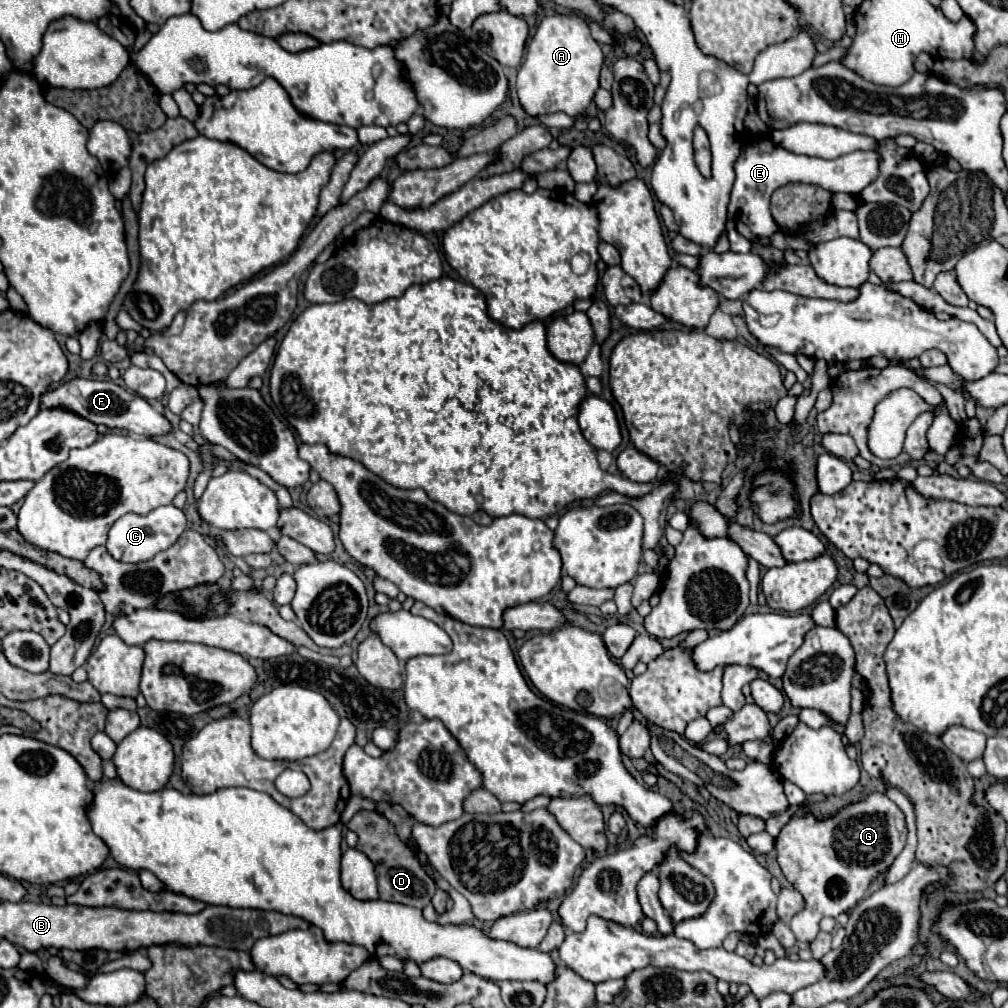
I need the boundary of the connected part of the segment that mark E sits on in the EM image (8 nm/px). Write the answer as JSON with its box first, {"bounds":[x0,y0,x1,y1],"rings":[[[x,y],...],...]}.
{"bounds":[729,136,879,236],"rings":[[[761,136],[745,142],[741,146],[741,154],[735,162],[735,184],[729,194],[729,218],[741,220],[749,226],[749,230],[757,236],[771,236],[779,230],[777,224],[771,222],[769,214],[769,198],[773,190],[785,184],[813,184],[821,186],[829,192],[847,192],[851,196],[859,196],[865,186],[869,186],[879,176],[879,154],[877,152],[851,152],[835,160],[823,160],[823,158],[811,158],[811,156],[799,156],[793,154],[777,144],[773,140]]]}

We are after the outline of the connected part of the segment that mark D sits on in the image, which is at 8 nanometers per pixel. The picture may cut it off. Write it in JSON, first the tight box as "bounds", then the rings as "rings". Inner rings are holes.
{"bounds":[347,810,437,908],"rings":[[[359,810],[349,822],[347,828],[353,830],[359,836],[357,850],[363,852],[375,866],[377,882],[379,882],[379,898],[385,902],[397,902],[413,908],[425,908],[431,902],[431,896],[435,894],[437,886],[435,882],[425,874],[413,852],[397,840],[395,828],[377,812],[373,810]]]}

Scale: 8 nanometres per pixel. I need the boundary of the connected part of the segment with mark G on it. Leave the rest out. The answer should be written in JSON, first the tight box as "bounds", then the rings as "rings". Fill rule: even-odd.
{"bounds":[775,792,905,944],"rings":[[[881,792],[851,802],[825,820],[815,818],[811,810],[793,816],[777,834],[775,850],[783,876],[805,898],[805,910],[795,914],[789,922],[795,938],[809,944],[819,934],[819,922],[827,912],[851,910],[873,880],[893,864],[905,840],[905,814]]]}

